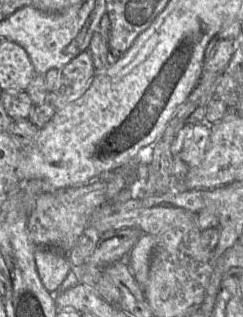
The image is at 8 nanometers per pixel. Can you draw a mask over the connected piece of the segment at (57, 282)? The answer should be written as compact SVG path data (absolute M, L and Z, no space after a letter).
M36 247L34 260L43 286L50 293L57 293L72 270L68 254L49 247Z

